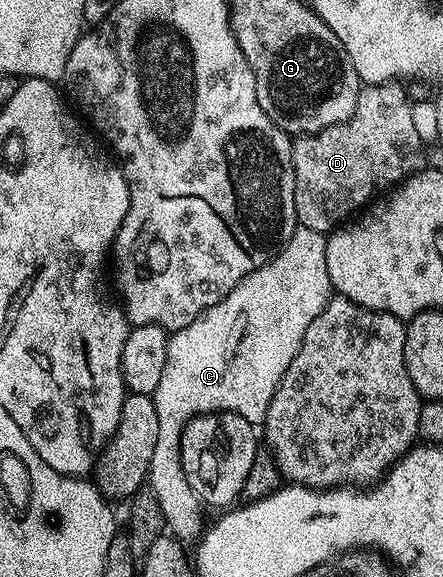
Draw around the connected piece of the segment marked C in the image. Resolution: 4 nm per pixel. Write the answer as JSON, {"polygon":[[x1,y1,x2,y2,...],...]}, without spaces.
{"polygon":[[297,225,296,231,283,248,262,268,250,272,221,302,202,312,186,328,175,331,169,337,166,348,166,368,162,370,162,380,152,393,154,409,158,412,158,441,154,447,154,457,150,459,150,468,146,479,152,494,161,505,167,522,167,529,181,543,192,544,203,535,205,507,200,498,190,488,186,472,182,472,180,459,180,437,191,418,198,414,237,414,242,416,254,428,266,420,266,412,286,368,294,360,300,347,306,328,326,308,328,299,334,291,330,276,326,272,327,237,314,228]]}

